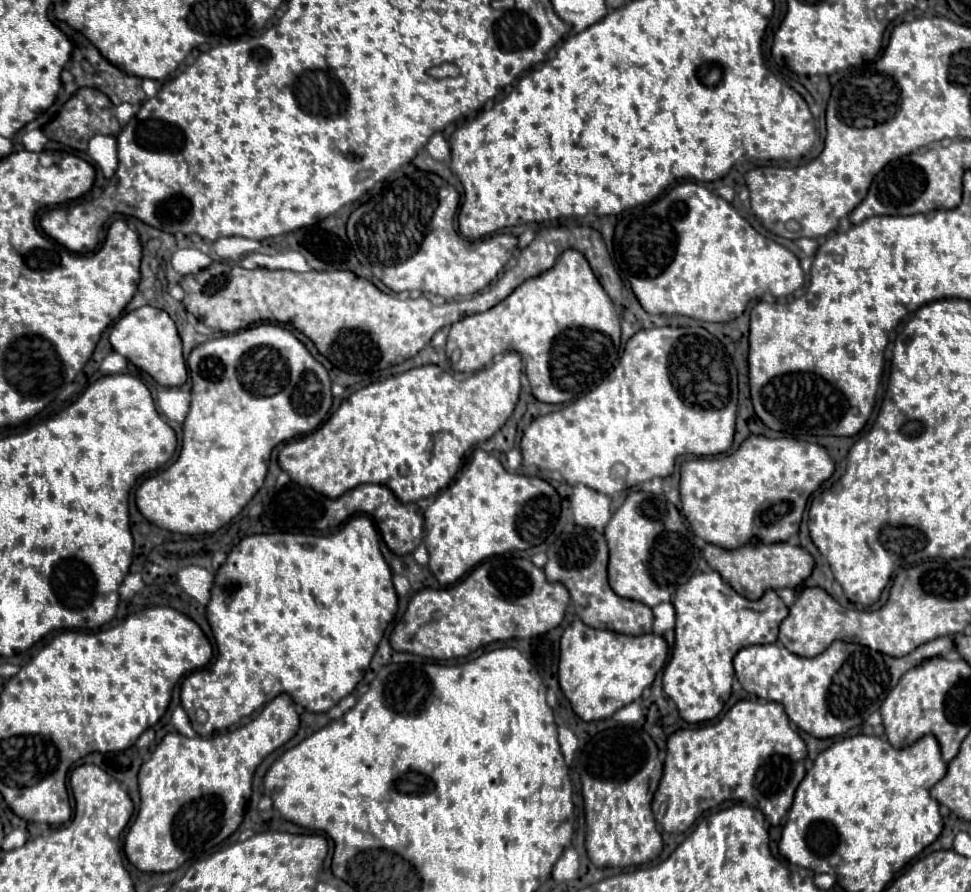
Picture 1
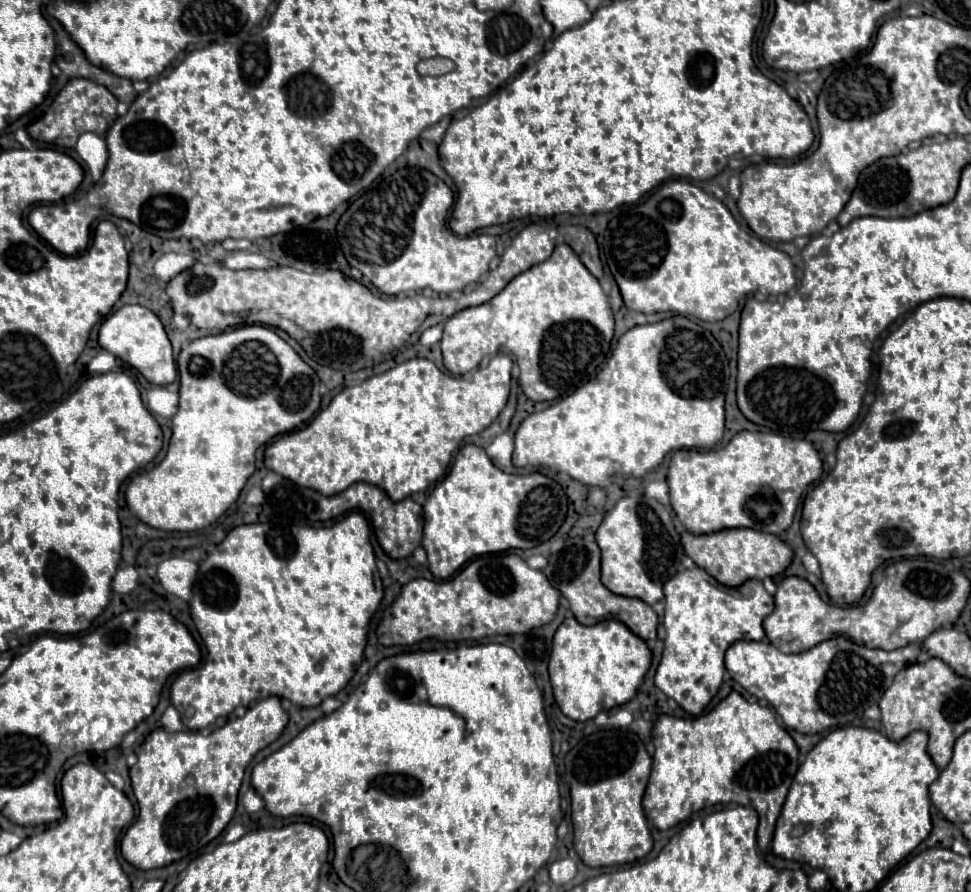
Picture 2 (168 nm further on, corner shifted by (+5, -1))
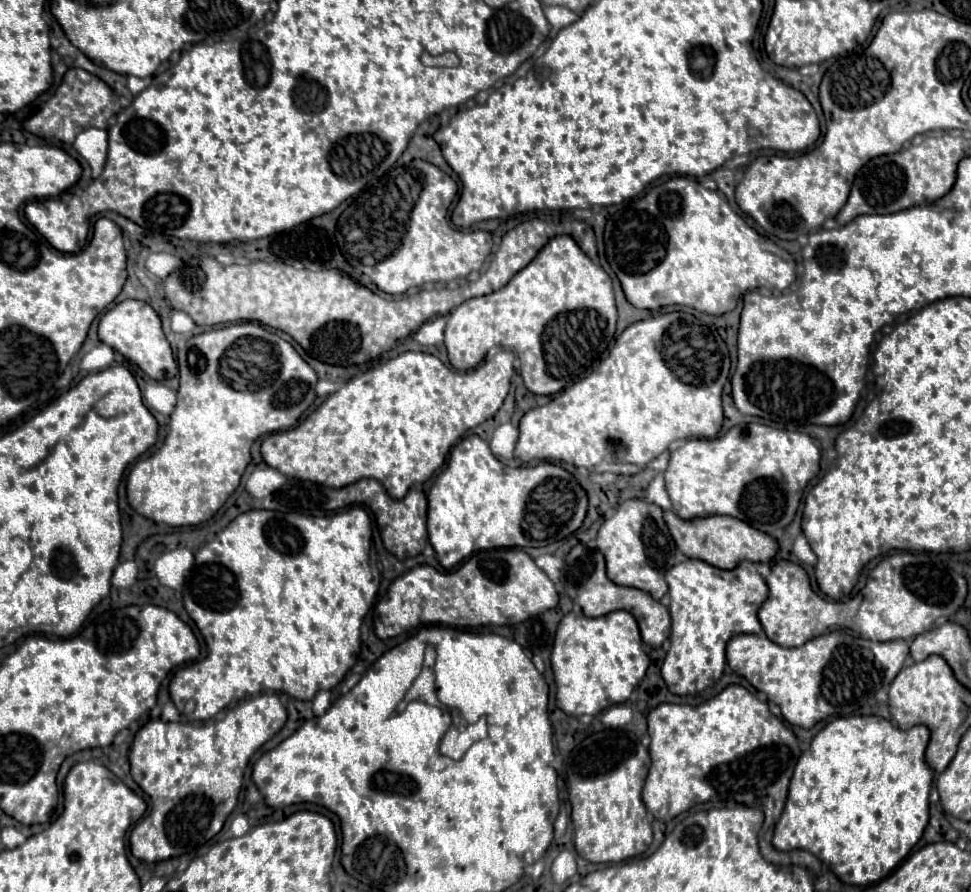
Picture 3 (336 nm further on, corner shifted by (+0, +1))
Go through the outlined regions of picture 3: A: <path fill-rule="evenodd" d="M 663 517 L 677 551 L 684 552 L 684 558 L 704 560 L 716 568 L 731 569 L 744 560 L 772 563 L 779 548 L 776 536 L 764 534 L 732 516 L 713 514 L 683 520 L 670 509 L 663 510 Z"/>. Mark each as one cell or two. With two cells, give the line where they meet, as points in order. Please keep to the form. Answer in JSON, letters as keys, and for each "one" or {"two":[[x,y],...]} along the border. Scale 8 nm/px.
{"A":"one"}

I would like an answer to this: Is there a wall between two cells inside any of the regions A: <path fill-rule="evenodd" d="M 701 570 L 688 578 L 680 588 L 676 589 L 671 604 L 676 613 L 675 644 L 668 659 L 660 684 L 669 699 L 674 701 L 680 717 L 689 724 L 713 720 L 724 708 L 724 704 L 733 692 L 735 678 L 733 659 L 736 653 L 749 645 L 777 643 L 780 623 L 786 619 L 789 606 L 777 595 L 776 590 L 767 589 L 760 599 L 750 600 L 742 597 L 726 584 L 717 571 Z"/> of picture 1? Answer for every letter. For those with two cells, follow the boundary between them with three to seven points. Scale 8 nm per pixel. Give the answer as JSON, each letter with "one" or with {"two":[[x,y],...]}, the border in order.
{"A":"one"}

